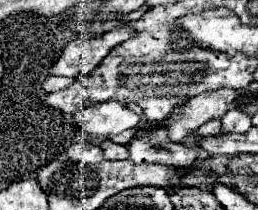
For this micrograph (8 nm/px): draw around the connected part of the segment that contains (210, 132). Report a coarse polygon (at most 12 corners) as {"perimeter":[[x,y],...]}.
{"perimeter":[[211,120],[209,124],[199,126],[189,136],[219,136],[221,120]]}

